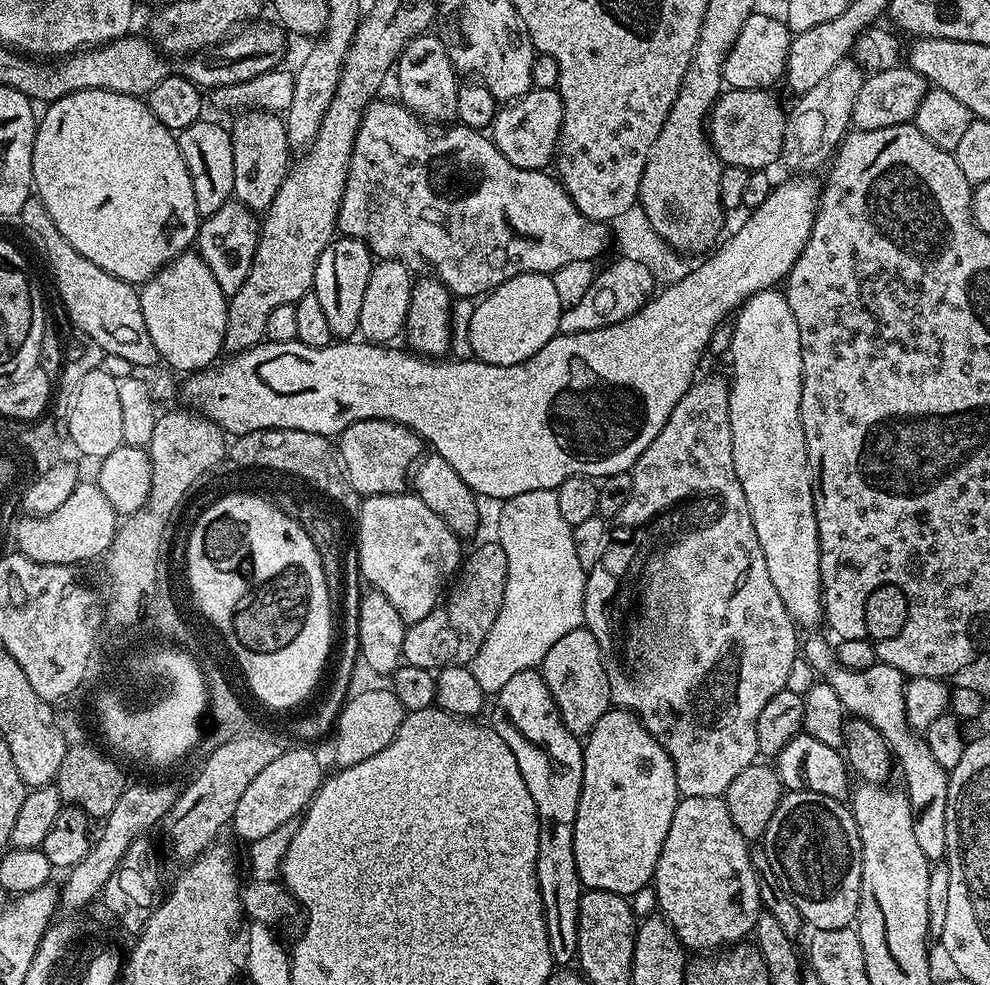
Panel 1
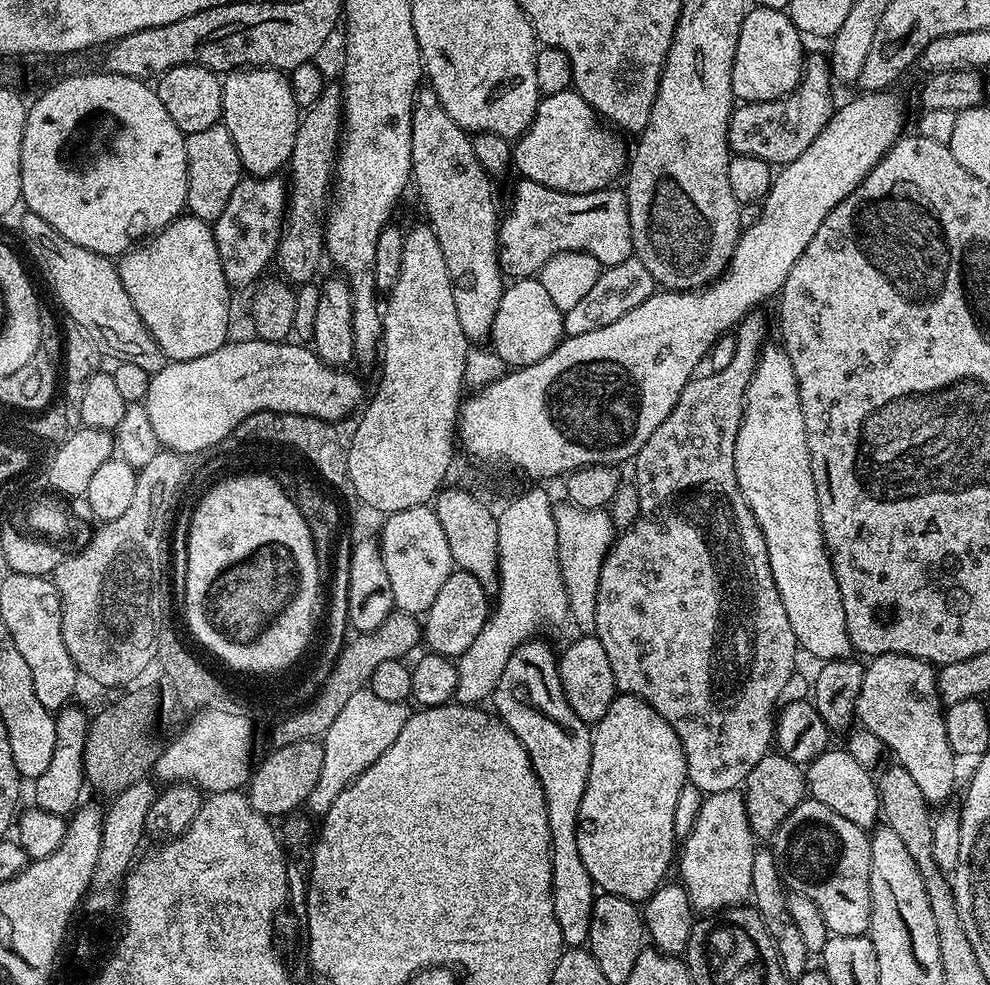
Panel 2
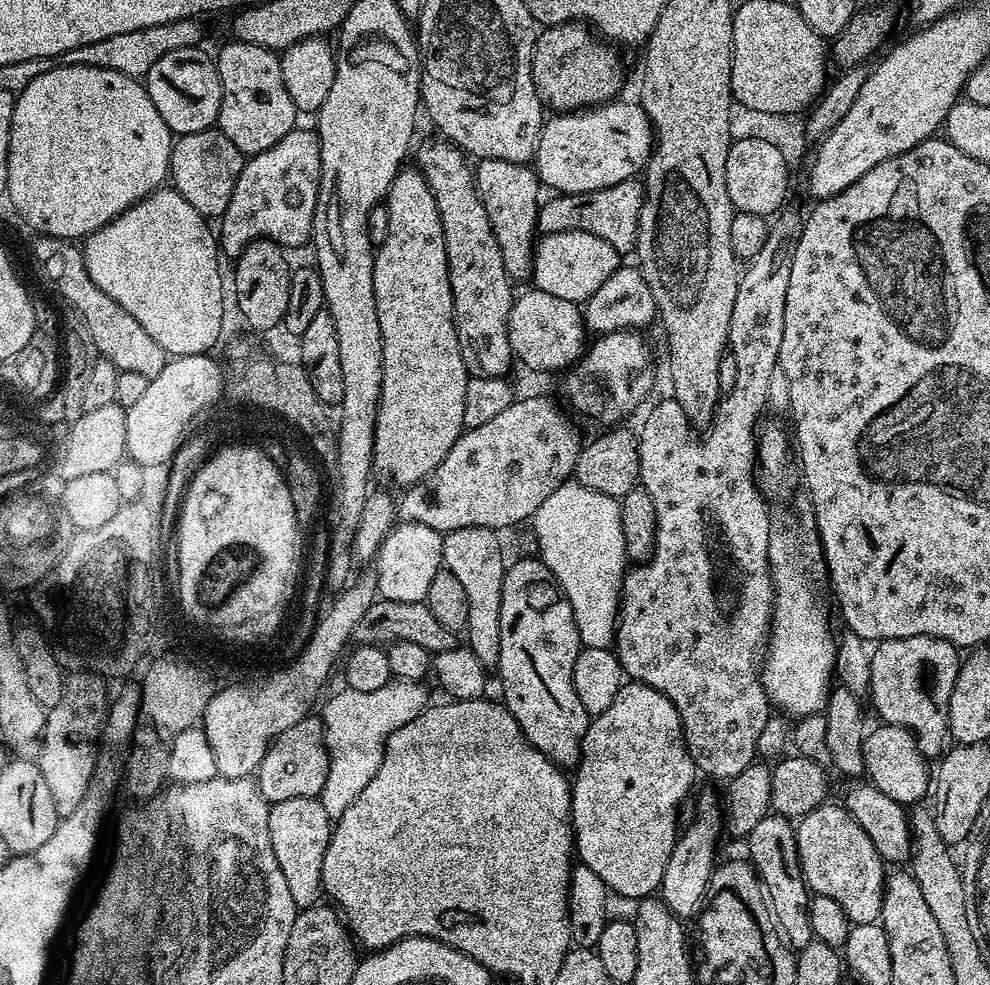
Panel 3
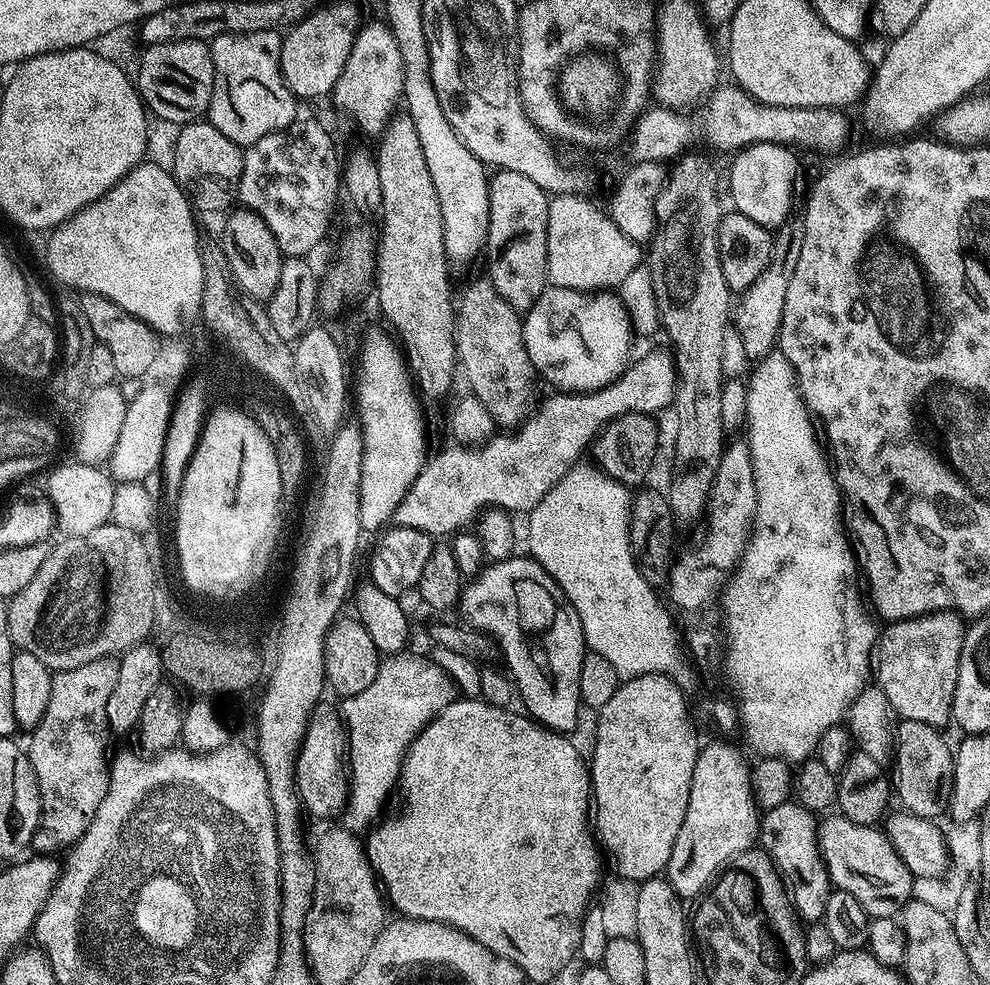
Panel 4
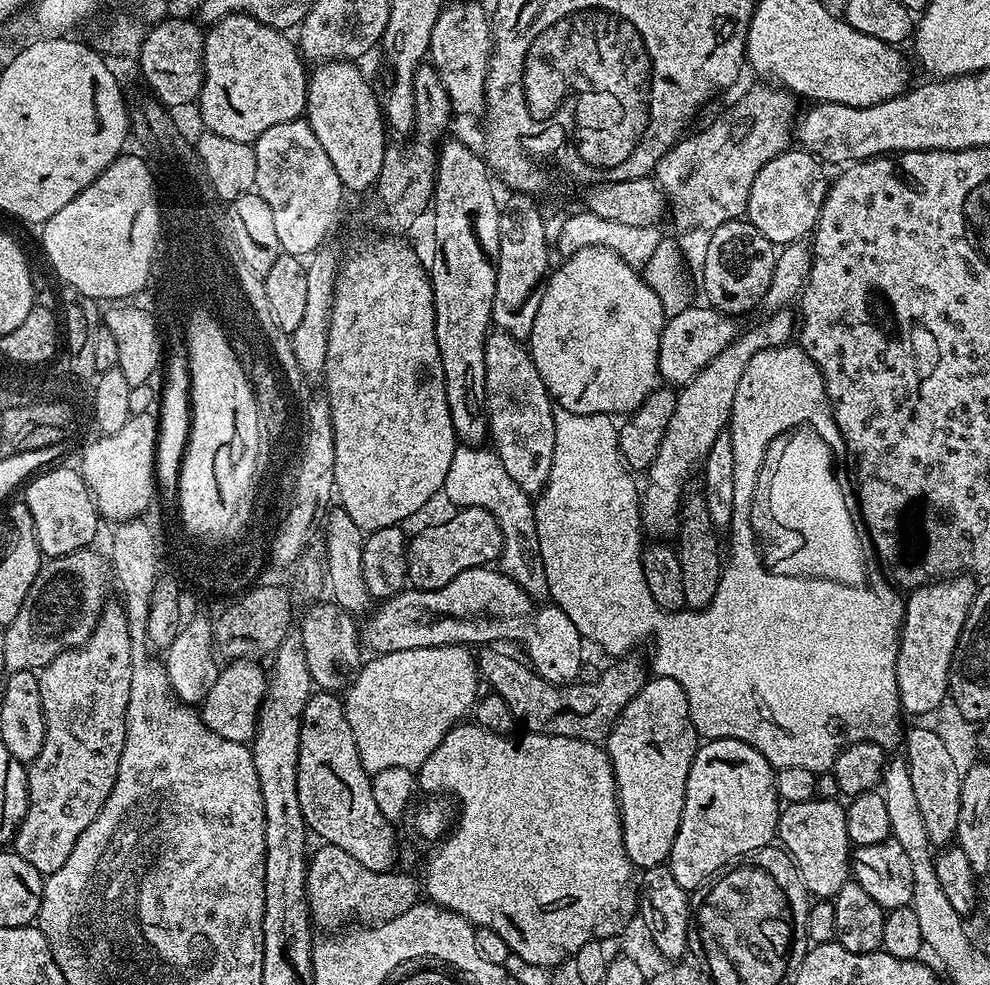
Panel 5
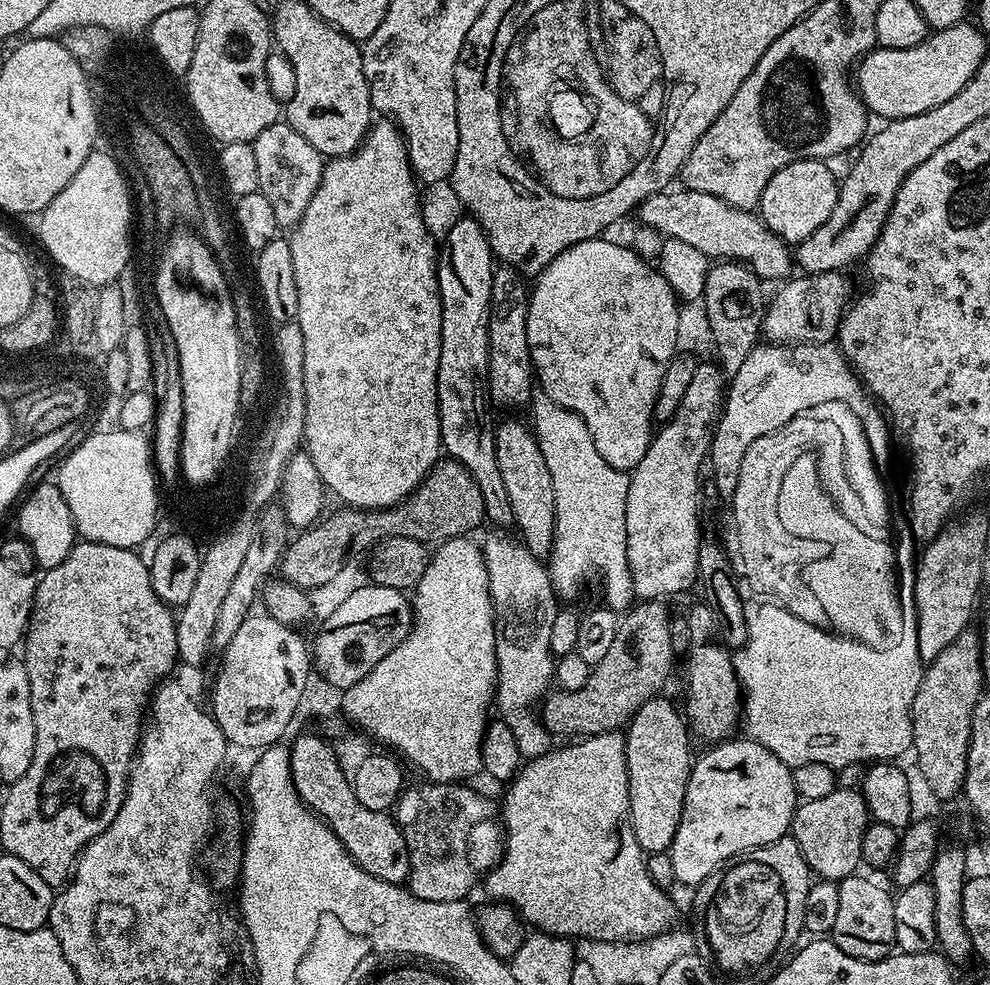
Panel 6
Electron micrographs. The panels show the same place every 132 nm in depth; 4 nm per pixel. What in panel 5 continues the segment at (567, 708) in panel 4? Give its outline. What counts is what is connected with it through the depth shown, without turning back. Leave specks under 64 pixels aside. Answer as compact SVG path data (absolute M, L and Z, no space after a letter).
M492 566L467 568L462 570L462 574L458 574L458 578L454 578L454 582L446 582L446 586L438 590L405 590L376 606L380 608L373 607L367 617L369 620L362 624L362 640L367 647L369 644L376 654L419 648L443 648L445 644L492 646L500 642L496 640L517 640L518 643L524 644L523 655L527 663L543 680L547 680L549 684L572 684L579 677L580 664L586 660L586 641L580 635L578 626L574 626L574 622L570 622L570 618L566 618L566 614L556 604L548 602L545 608L536 608L536 604L537 601L525 594L518 582L514 582L505 572Z

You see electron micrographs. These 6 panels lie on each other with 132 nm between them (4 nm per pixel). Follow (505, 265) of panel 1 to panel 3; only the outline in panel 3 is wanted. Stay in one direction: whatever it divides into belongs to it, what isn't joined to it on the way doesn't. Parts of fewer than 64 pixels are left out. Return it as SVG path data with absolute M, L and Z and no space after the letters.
M639 179L618 182L614 186L606 186L602 190L586 194L556 194L551 198L553 200L545 199L541 203L536 219L537 229L543 235L552 235L558 231L588 231L605 239L620 254L635 253L638 218L642 214L644 201L644 185Z

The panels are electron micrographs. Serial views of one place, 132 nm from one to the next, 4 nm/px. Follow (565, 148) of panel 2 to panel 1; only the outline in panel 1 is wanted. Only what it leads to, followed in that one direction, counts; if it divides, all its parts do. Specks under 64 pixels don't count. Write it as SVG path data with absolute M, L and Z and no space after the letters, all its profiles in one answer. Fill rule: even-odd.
M533 88L519 100L501 107L492 120L490 139L510 162L519 168L547 169L560 142L564 102L556 88ZM548 164L548 165L547 165Z

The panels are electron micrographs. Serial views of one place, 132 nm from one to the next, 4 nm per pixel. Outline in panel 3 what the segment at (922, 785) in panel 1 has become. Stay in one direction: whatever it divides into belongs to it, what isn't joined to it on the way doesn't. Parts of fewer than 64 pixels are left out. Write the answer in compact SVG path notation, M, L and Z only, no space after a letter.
M915 636L881 640L871 649L871 654L870 697L881 716L879 719L913 732L924 757L944 756L950 744L948 703L960 673L961 653L942 638Z

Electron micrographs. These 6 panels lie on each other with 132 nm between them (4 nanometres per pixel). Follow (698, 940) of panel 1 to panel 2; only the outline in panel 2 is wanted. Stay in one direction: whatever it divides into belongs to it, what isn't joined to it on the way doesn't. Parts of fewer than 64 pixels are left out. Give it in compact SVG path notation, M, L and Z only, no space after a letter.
M731 788L721 792L709 792L701 800L704 801L701 802L700 809L697 810L696 817L692 820L692 829L689 830L685 840L683 837L678 848L678 868L680 864L678 880L684 885L692 907L697 913L719 914L726 908L743 905L751 897L750 869L754 866L758 840L750 830L748 803L744 800L743 791Z

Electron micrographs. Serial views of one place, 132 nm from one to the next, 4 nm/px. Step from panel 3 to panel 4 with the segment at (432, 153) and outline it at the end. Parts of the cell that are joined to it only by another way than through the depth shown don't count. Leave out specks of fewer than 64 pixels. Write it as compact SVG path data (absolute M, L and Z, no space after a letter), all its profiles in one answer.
M490 282L476 285L468 294L464 305L459 305L458 319L456 322L456 354L459 363L464 368L464 376L468 379L471 395L477 396L490 410L492 419L497 425L512 430L523 425L533 415L537 407L536 384L538 385L538 373L530 362L530 354L526 350L524 341L524 321L521 313L516 312L503 298L496 293Z

